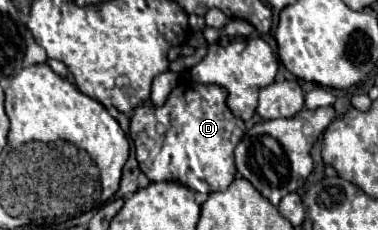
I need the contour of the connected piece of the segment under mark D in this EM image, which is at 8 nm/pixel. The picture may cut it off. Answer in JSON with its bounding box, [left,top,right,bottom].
[130,81,244,193]

